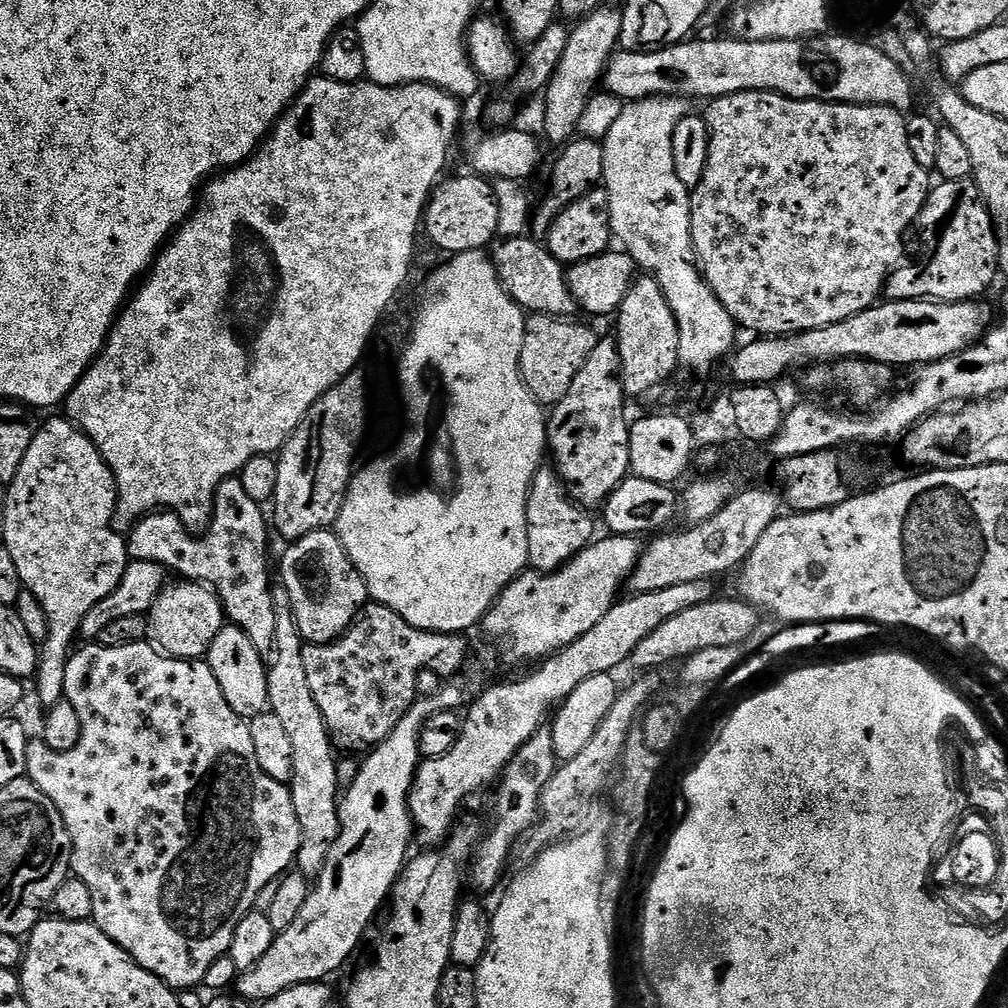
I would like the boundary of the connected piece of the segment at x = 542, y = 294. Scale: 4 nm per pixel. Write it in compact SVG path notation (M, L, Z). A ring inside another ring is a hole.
M528 234L510 236L501 239L491 249L490 255L500 285L506 289L508 297L520 305L525 313L561 318L572 318L577 315L575 312L578 312L578 305L574 294L570 294L565 265L558 263L539 239Z

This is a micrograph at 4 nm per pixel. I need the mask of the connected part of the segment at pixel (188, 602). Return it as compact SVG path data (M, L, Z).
M195 582L165 583L146 614L148 640L166 656L176 660L199 660L207 657L214 638L226 627L224 607L211 588Z

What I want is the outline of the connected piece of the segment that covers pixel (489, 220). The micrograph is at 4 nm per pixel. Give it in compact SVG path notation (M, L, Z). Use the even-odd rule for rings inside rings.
M467 175L456 176L453 180L445 179L437 184L424 210L423 235L424 232L428 235L434 247L448 252L444 254L487 249L497 239L500 230L500 207L496 201L495 187L483 176Z

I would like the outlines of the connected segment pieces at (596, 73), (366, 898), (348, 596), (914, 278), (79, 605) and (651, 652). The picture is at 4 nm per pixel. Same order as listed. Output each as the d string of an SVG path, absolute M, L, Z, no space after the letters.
M607 6L596 8L569 31L566 50L562 53L562 62L558 62L556 72L548 81L544 99L544 132L548 140L557 146L563 146L577 135L576 127L588 108L588 99L592 96L596 84L601 83L608 63L616 55L624 35L623 11Z
M444 688L441 692L436 692L433 696L417 699L416 703L412 705L412 709L407 712L404 717L398 722L398 726L394 726L394 730L387 736L380 744L371 749L363 757L362 763L359 765L359 772L357 777L354 778L352 784L347 785L343 789L342 795L338 801L340 806L340 833L334 842L334 846L330 850L330 854L326 858L326 866L322 866L319 876L315 877L314 883L311 885L308 897L306 898L306 906L302 906L302 911L298 913L298 919L290 925L288 929L277 935L276 941L270 946L270 950L266 950L266 954L262 954L261 960L253 966L253 968L243 969L239 973L238 979L234 985L235 991L244 999L253 1002L263 1002L265 1000L273 1000L278 994L282 994L286 990L290 990L299 984L315 984L317 982L324 982L329 979L328 975L331 972L336 972L348 959L352 956L352 951L360 944L360 939L364 936L364 931L368 928L368 923L376 916L376 911L380 907L385 907L386 901L392 893L392 889L396 887L397 880L400 879L400 873L404 870L404 865L409 859L410 851L408 847L414 844L414 825L412 823L412 812L408 809L408 795L412 789L412 783L416 777L416 770L422 763L420 754L420 731L422 726L427 722L431 716L439 712L450 712L459 709L460 692L456 688Z
M325 530L322 532L311 532L310 534L306 534L301 538L301 540L291 541L287 545L288 548L284 552L284 557L280 560L280 572L278 568L278 576L282 579L282 586L288 591L288 597L290 598L290 602L292 603L292 613L294 614L294 618L296 619L296 625L298 626L298 630L302 634L302 638L308 644L328 644L332 640L336 640L340 636L344 634L344 631L355 622L356 617L359 616L362 609L364 609L364 605L369 603L370 597L368 595L368 587L366 586L366 582L362 578L362 574L358 574L358 570L354 566L354 562L352 559L348 557L346 554L346 550L342 546L342 542L339 538L336 537L335 531Z
M945 180L937 183L929 191L928 203L925 204L923 215L932 216L932 252L921 258L920 264L908 264L896 269L888 275L883 295L888 300L938 300L951 302L954 300L975 300L983 297L984 291L995 282L1000 266L1000 241L996 238L996 225L988 213L988 206L980 197L976 181Z
M61 418L61 420L52 420L49 424L41 423L37 427L34 442L30 442L30 450L26 450L26 458L22 458L22 466L18 466L18 474L14 474L14 482L6 485L5 492L8 493L4 496L4 540L2 540L2 547L10 550L11 556L14 557L18 574L21 576L27 592L34 594L34 598L38 598L38 602L42 602L42 610L46 610L48 633L40 648L40 665L36 668L34 685L36 684L37 698L41 700L41 705L47 709L54 706L54 702L65 699L67 662L74 648L72 643L78 640L80 636L82 618L86 618L88 611L97 602L102 602L102 598L106 598L106 594L110 594L110 590L114 590L114 586L118 586L118 582L122 582L122 574L128 569L130 563L125 537L112 528L112 516L116 512L116 479L112 476L112 472L106 466L102 454L96 449L92 439L82 429L77 428L71 420Z
M713 598L698 606L690 606L682 610L682 614L674 614L674 618L666 618L662 626L657 626L649 636L638 646L634 646L634 654L630 661L631 667L636 667L640 674L652 674L674 660L683 662L688 657L702 650L725 648L731 644L739 645L740 640L748 640L756 632L762 613L759 608L749 604L747 600L719 600Z

